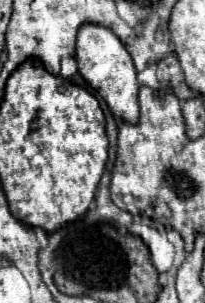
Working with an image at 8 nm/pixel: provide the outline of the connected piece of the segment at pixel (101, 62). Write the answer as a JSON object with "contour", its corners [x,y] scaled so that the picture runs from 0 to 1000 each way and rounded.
{"contour":[[[410,76],[371,116],[371,208],[380,208],[390,248],[439,274],[449,294],[468,294],[507,320],[556,386],[624,406],[673,399],[673,373],[683,373],[673,287],[683,281],[663,261],[663,221],[605,142],[556,116],[546,96],[459,83],[459,76]]]}

